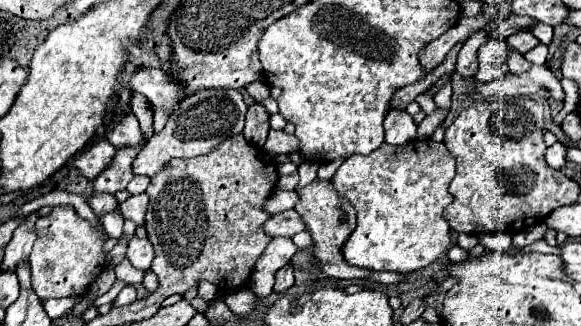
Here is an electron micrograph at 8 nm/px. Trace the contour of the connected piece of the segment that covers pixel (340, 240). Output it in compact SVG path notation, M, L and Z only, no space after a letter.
M315 180L307 188L299 190L297 194L301 196L301 202L295 206L295 210L301 214L301 218L307 224L307 230L313 236L315 256L317 256L319 266L323 268L323 272L327 276L339 278L339 280L363 280L363 278L367 278L371 274L371 270L351 266L343 258L343 252L341 252L343 244L347 242L347 238L353 234L353 230L357 226L357 212L355 212L355 208L347 200L339 198L339 194L335 192L335 188L333 188L331 182Z

